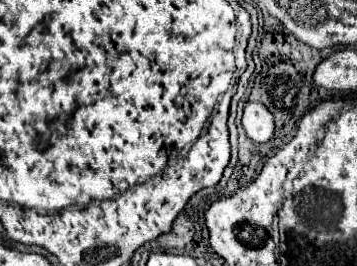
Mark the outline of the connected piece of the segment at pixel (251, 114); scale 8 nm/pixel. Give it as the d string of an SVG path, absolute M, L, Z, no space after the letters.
M247 102L245 110L243 110L243 120L241 120L247 138L253 144L267 144L273 134L275 134L275 126L273 126L273 116L271 112L259 104L259 102Z

